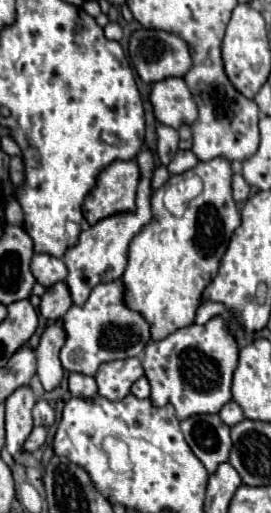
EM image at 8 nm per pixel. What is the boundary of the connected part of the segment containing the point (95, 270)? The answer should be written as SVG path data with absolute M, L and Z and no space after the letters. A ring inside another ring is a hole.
M149 151L145 153L139 153L137 155L137 163L141 167L141 183L139 183L139 191L137 191L137 211L135 213L129 213L129 215L113 215L109 219L103 219L99 221L97 225L93 225L91 229L83 231L77 245L73 245L71 249L67 249L63 261L69 269L69 275L67 275L67 287L71 291L71 299L75 305L83 305L89 297L89 293L93 291L95 285L99 283L107 283L107 281L113 281L113 279L121 279L121 275L125 273L125 267L127 267L127 251L129 251L129 245L133 241L133 237L151 221L151 173L153 173L153 157Z

